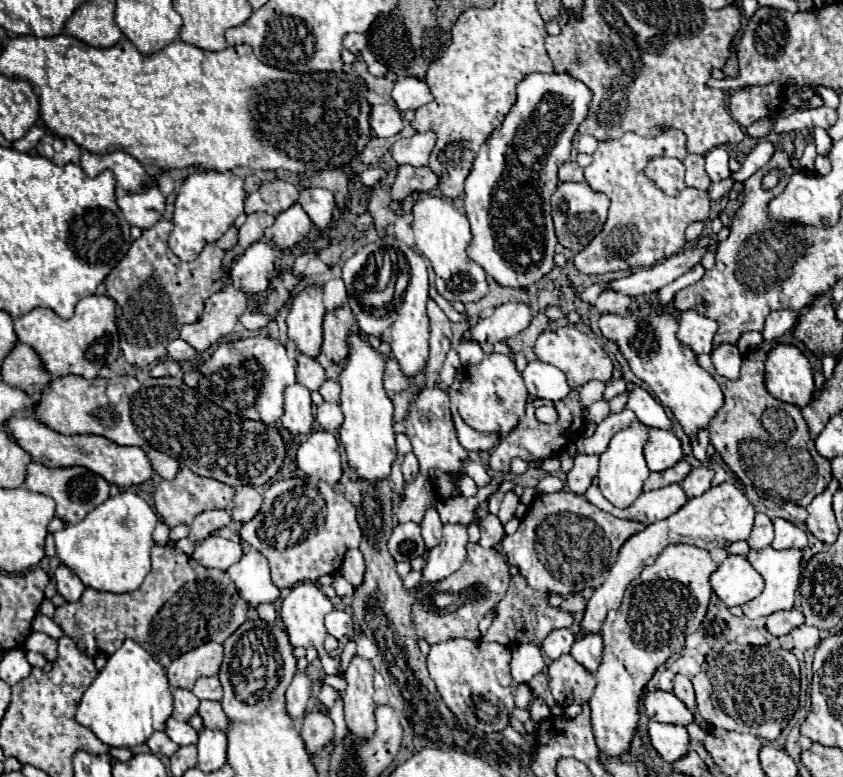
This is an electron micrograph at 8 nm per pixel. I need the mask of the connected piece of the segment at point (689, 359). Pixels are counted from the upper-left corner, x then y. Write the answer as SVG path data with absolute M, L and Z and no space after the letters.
M640 304L632 316L616 316L602 314L600 330L606 338L618 344L624 358L630 362L632 372L648 384L650 390L660 398L664 406L668 406L674 418L680 422L686 436L696 440L696 432L708 428L710 420L716 416L718 408L724 404L724 396L716 380L698 366L696 354L678 342L676 330L678 320L674 314L664 314L662 310L652 308L650 304Z

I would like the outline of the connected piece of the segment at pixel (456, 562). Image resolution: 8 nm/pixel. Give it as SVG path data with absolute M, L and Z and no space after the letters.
M460 524L444 526L442 542L428 552L420 584L422 586L436 584L450 576L452 572L456 572L466 560L466 544L468 544L466 526Z

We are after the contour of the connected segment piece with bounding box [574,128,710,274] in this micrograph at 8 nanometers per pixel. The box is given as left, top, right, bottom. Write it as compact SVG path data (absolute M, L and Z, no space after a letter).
M670 128L650 140L626 132L618 140L606 140L598 144L594 162L584 168L584 178L594 190L604 192L610 198L610 210L602 232L574 256L574 266L578 272L608 274L640 266L654 266L656 262L674 256L684 248L686 226L690 226L692 222L704 222L708 218L710 198L706 192L686 188L676 198L670 198L644 176L644 166L654 156L674 156L678 160L684 160L684 132Z

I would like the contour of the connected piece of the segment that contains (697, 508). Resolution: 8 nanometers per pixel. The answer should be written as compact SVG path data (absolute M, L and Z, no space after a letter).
M720 484L720 486L712 486L702 496L688 500L672 516L668 516L664 520L658 520L658 522L646 526L642 532L630 536L624 542L624 546L620 548L618 560L614 562L606 582L600 588L594 590L594 596L590 598L586 610L584 610L584 616L580 620L578 636L600 632L608 610L620 606L626 586L634 578L640 576L644 566L654 564L656 558L660 556L660 552L666 546L670 546L670 544L694 544L694 546L698 546L702 550L708 550L708 552L716 550L716 548L726 548L728 544L732 544L736 540L748 540L754 516L756 516L756 512L754 512L752 504L748 502L748 498L734 484Z

